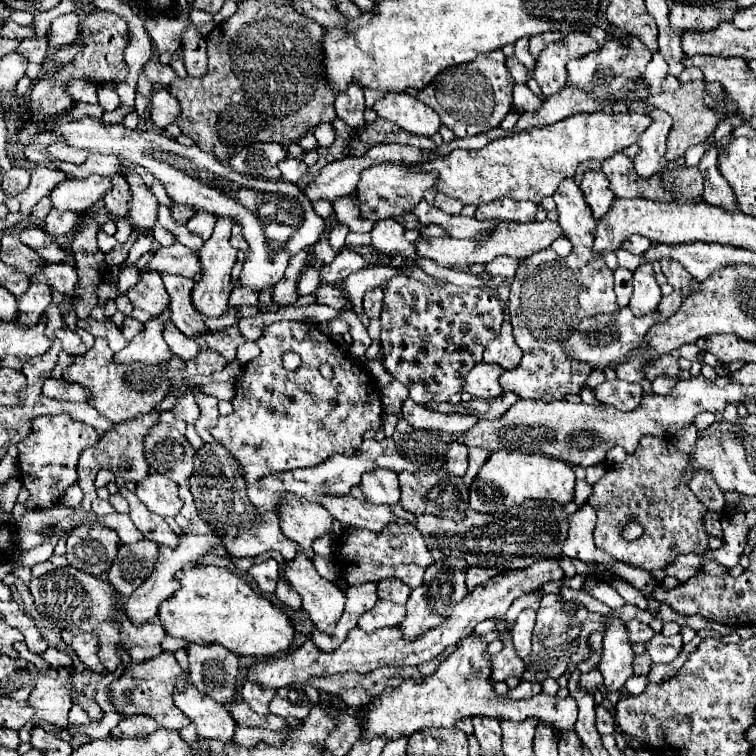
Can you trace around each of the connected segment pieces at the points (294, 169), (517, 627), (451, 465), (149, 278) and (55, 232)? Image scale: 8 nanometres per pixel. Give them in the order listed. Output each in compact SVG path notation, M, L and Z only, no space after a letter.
M286 158L278 164L280 172L282 172L282 178L288 180L288 182L298 182L300 178L304 178L308 174L308 166L302 162L302 160L296 160L296 158Z
M524 608L518 616L518 620L514 622L512 642L514 642L516 654L520 658L526 658L530 654L530 636L532 636L532 628L534 628L534 618L536 618L536 610Z
M452 442L448 446L448 456L446 456L444 468L454 476L464 476L466 468L468 468L468 448L464 444Z
M158 272L142 274L140 282L128 290L128 298L134 308L142 308L152 316L160 316L168 308L168 290Z
M52 208L44 220L44 230L56 240L56 238L68 234L70 230L74 230L80 216L82 216L80 212L58 212L58 208Z

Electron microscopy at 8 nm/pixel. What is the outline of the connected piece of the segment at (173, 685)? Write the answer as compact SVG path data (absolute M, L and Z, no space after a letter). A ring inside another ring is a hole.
M162 652L160 656L156 656L152 660L146 660L146 662L140 662L140 664L132 664L128 670L124 670L120 680L116 680L110 686L110 692L112 692L112 704L114 704L114 708L118 712L122 712L126 716L148 714L148 716L154 716L156 722L162 728L180 730L188 726L191 720L174 705L172 696L176 692L182 692L188 686L190 686L190 682L186 680L184 670L176 662L174 654L172 652ZM128 690L130 690L130 698L124 698L124 692L128 692Z

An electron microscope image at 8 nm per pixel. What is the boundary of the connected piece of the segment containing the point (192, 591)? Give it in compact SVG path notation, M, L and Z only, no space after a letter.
M198 566L180 570L176 576L182 584L158 612L168 636L186 638L196 644L222 644L238 656L274 656L288 650L294 640L292 620L270 600L266 600L240 574L220 566Z

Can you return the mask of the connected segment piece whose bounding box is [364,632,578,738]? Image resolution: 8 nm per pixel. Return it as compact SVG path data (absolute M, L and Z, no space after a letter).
M470 632L464 640L460 640L456 644L456 650L440 664L440 668L432 674L426 676L426 680L422 684L416 684L412 680L406 680L398 690L394 692L384 692L380 698L370 700L366 704L366 720L364 720L364 736L372 738L372 736L388 736L388 738L400 738L400 736L408 736L420 728L450 728L454 726L456 720L468 718L468 716L488 716L488 718L500 718L500 720L512 720L512 722L520 722L530 718L538 718L544 722L550 722L554 728L558 730L574 730L576 724L576 700L572 700L572 696L566 698L556 698L556 696L548 696L546 692L540 692L536 696L529 699L510 700L505 696L498 696L494 692L494 682L492 682L492 658L490 654L486 654L488 642L482 640L482 636L478 636L476 632Z

